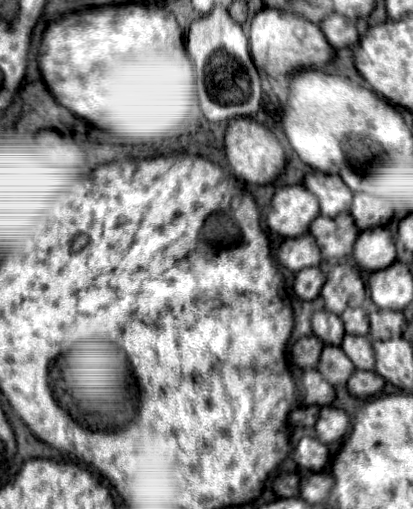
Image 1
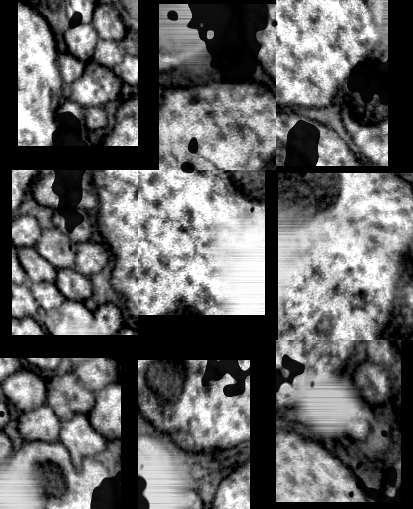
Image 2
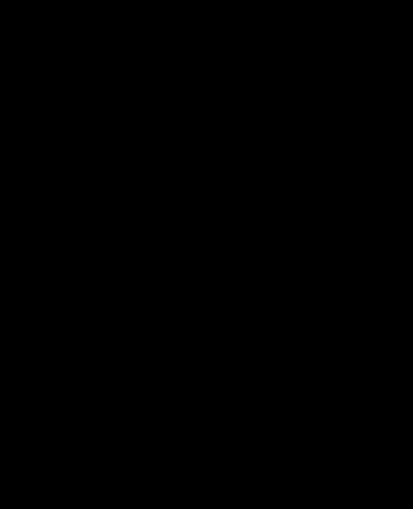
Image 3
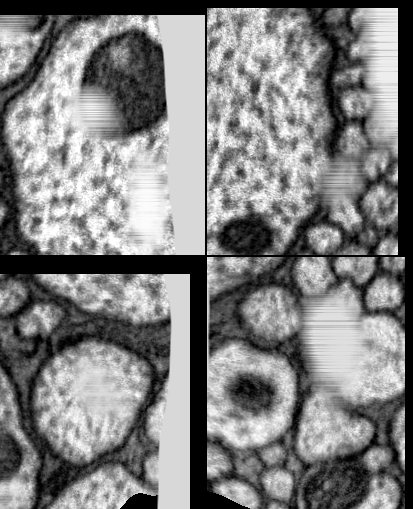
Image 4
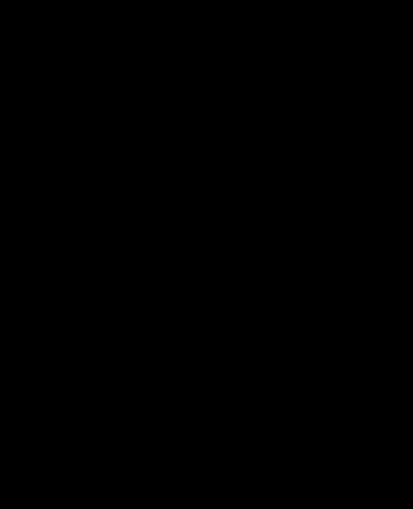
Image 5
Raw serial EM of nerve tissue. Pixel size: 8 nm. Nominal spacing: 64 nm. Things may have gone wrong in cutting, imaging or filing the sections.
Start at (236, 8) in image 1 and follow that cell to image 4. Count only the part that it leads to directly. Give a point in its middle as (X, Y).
(274, 455)

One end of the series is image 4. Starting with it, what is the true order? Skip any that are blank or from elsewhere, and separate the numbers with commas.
4, 2, 1

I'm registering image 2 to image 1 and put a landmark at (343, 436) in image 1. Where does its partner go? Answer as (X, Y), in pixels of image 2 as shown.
(38, 178)

